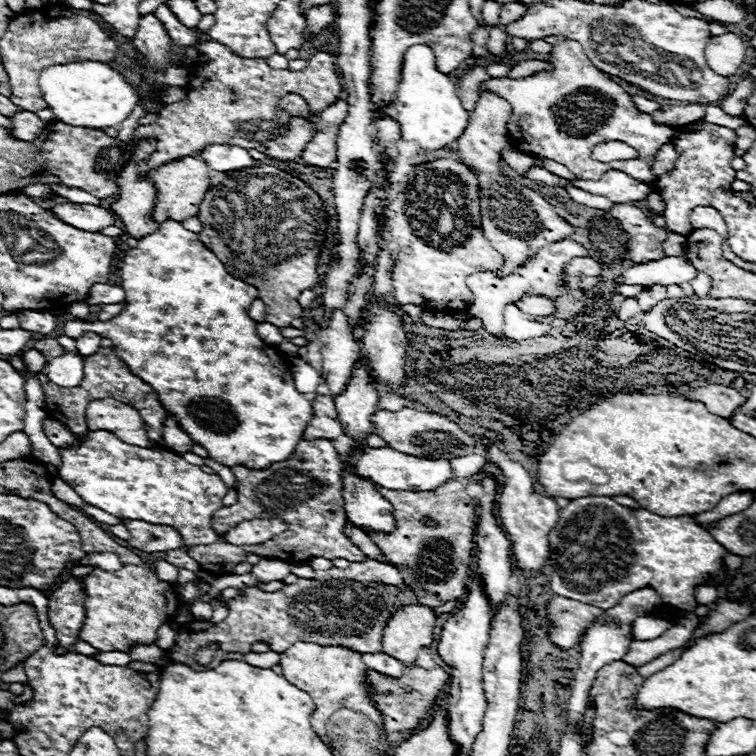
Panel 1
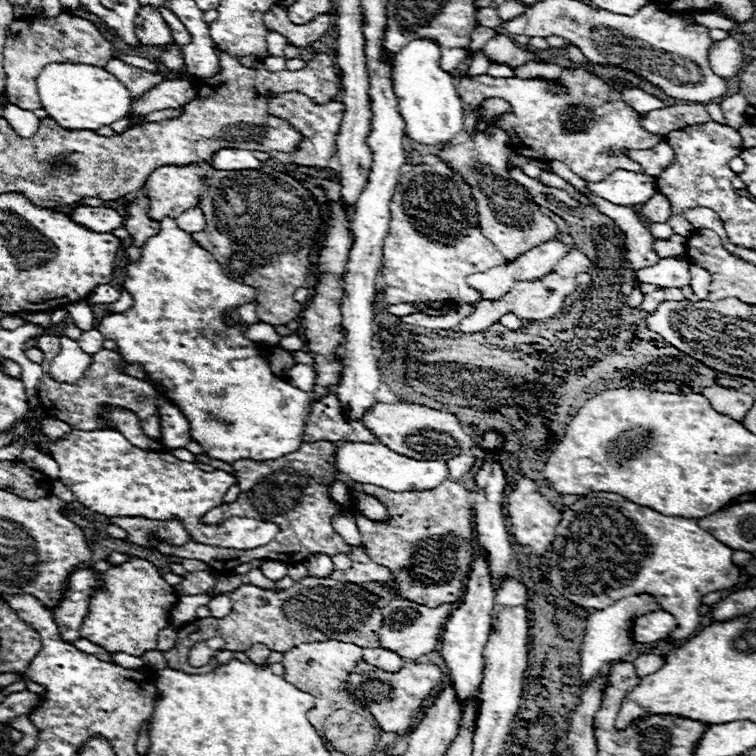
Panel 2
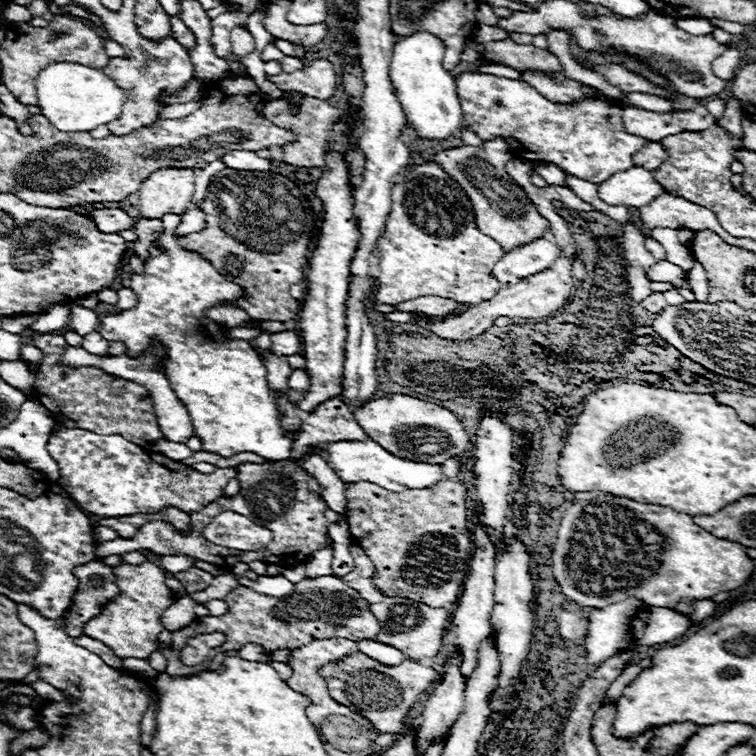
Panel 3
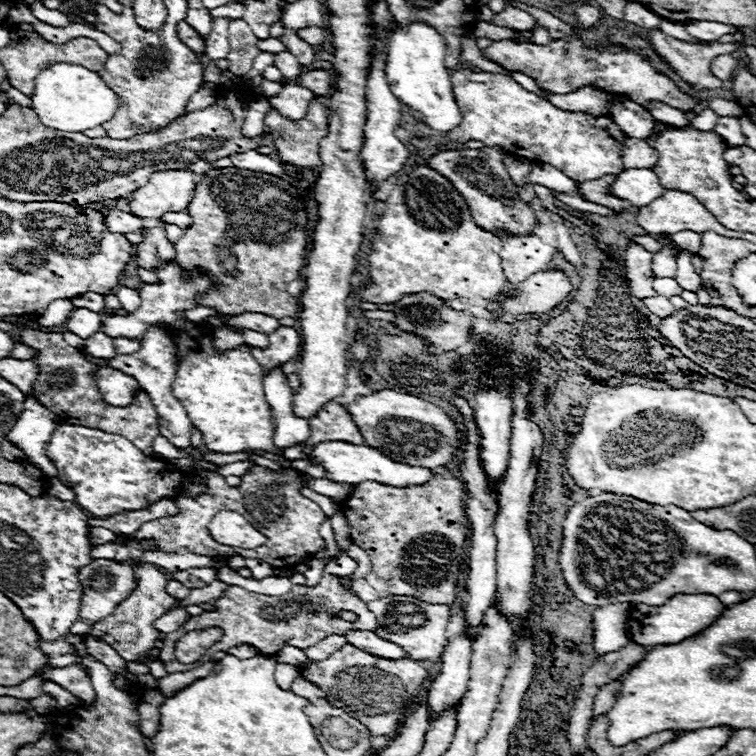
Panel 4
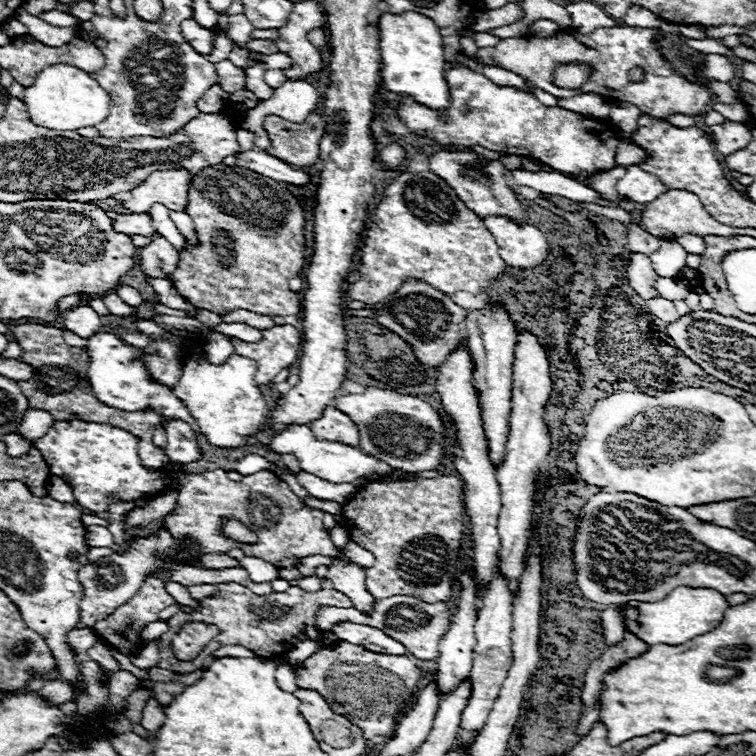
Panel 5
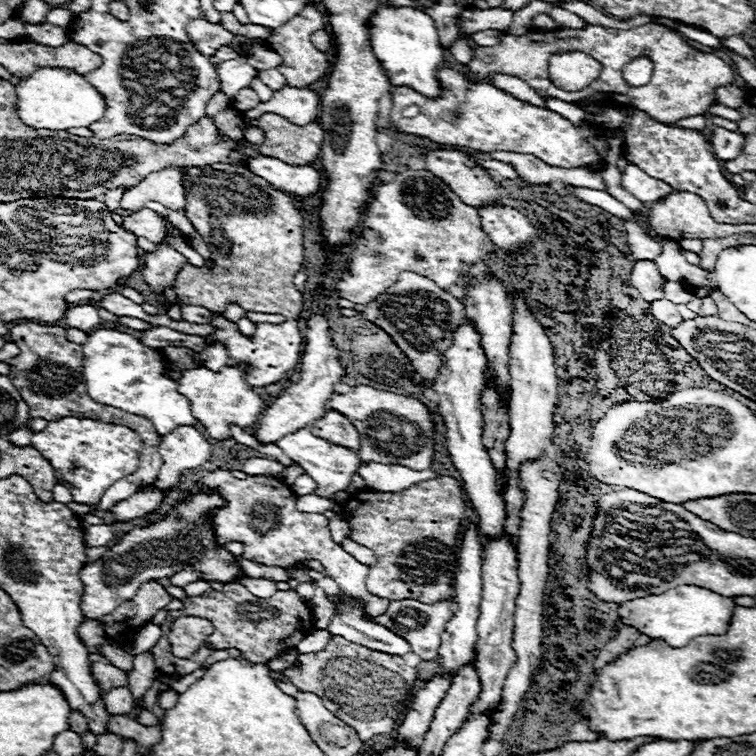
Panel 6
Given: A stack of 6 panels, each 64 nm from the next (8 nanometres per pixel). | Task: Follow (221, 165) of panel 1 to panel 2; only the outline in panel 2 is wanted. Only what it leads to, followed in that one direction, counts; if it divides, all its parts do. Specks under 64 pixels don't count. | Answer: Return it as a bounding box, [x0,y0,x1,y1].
[212,148,262,170]

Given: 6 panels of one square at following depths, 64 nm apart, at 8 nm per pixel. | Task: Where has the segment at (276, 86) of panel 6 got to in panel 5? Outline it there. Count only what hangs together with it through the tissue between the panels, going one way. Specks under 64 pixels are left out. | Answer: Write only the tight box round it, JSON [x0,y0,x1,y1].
[264,70,286,88]

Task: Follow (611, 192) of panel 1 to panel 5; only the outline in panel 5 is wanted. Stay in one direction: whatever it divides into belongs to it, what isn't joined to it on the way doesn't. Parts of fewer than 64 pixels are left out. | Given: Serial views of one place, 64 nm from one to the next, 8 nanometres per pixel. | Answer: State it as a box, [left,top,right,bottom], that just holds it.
[616,166,666,204]

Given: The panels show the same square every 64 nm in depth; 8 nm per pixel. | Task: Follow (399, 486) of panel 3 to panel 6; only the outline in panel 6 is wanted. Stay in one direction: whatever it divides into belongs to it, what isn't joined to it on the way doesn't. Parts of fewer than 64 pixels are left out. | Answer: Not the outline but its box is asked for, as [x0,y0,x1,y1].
[276,428,360,498]

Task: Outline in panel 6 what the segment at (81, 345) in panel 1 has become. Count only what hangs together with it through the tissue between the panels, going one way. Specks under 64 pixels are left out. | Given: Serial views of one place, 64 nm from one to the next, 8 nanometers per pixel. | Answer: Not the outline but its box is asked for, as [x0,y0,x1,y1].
[82,328,196,436]

